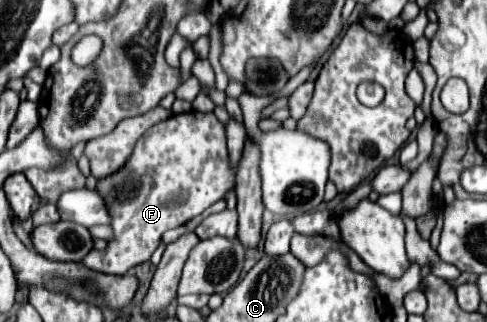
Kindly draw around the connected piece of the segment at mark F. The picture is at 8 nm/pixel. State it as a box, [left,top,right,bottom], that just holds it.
[83,113,233,275]

